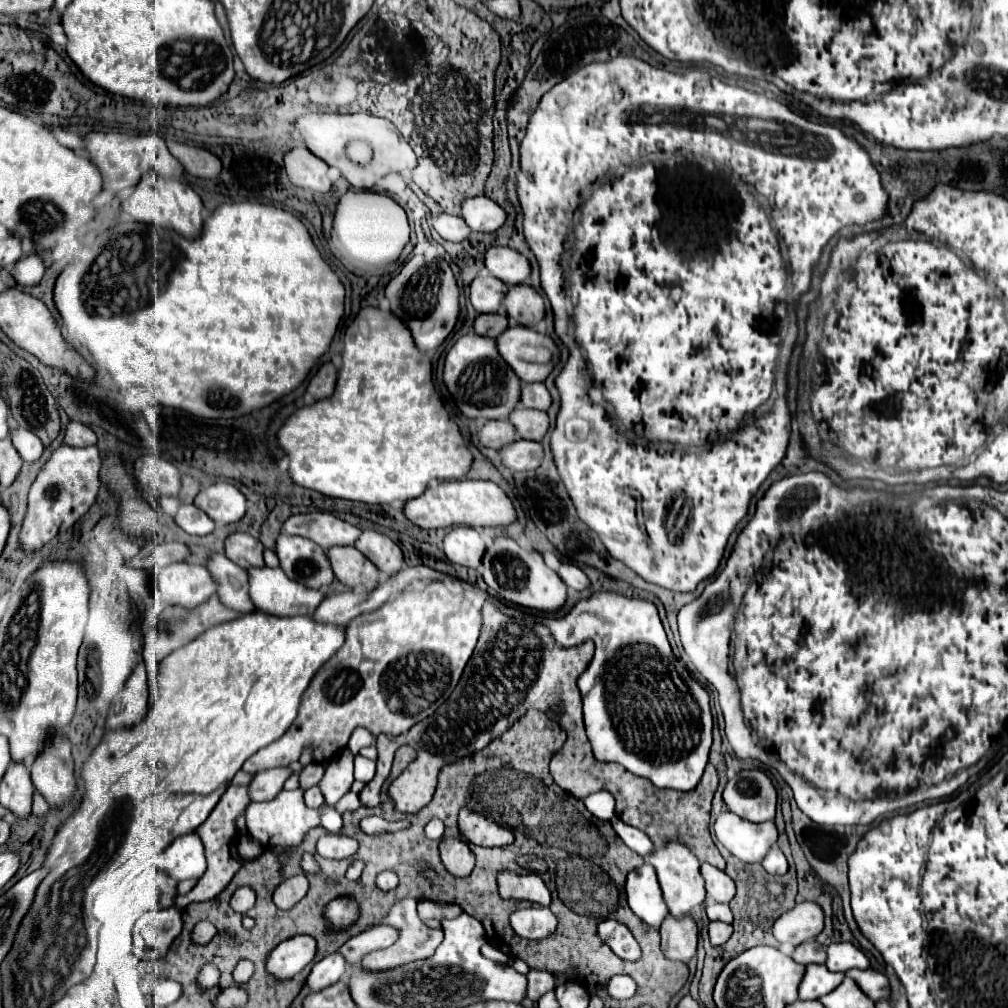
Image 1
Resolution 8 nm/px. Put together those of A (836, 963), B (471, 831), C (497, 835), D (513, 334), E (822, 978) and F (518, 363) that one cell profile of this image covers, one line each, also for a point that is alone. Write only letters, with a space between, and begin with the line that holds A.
A
B C
D F
E

